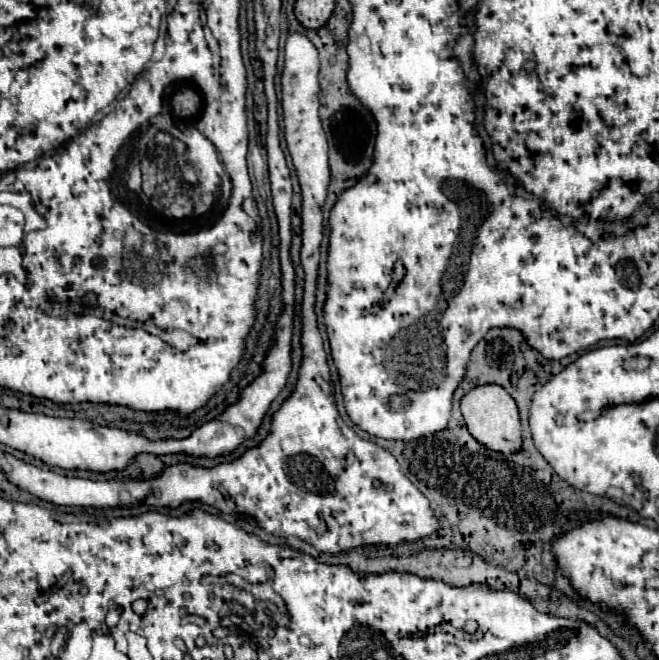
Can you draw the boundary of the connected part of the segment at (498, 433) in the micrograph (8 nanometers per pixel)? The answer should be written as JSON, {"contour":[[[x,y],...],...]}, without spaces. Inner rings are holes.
{"contour":[[[497,384],[475,386],[461,398],[461,414],[471,436],[495,452],[515,452],[521,448],[521,424],[515,400]]]}

